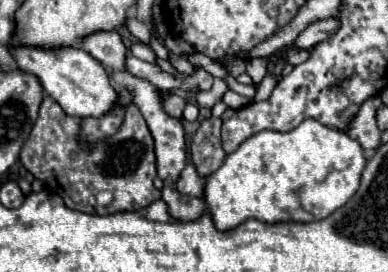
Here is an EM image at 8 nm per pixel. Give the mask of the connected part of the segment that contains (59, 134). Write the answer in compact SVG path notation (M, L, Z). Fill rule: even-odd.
M46 96L40 106L40 116L20 152L24 168L34 178L40 178L50 192L58 194L68 208L86 214L114 214L146 208L162 196L160 190L152 184L152 180L156 178L152 134L144 122L144 116L134 104L128 106L120 130L114 136L98 142L90 150L82 150L78 142L78 130L80 118L64 114L58 102ZM104 190L112 192L114 200L106 208L100 208L96 204L96 196Z

